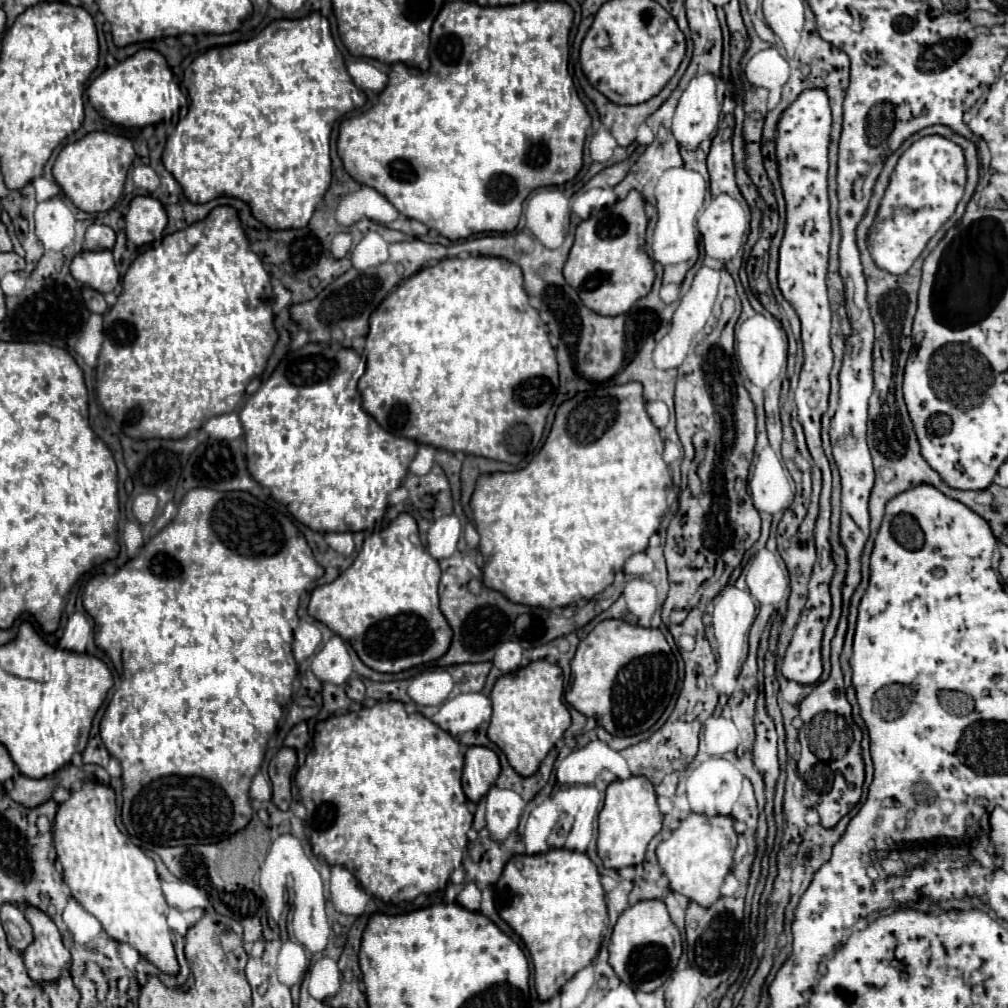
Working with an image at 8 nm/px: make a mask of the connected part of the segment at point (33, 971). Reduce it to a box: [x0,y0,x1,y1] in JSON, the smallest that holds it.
[23,906,71,982]

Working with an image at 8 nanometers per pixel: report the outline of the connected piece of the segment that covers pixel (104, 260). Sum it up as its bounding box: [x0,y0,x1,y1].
[71,250,119,294]

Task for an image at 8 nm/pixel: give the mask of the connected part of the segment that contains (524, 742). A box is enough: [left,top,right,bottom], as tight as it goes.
[487,660,571,778]

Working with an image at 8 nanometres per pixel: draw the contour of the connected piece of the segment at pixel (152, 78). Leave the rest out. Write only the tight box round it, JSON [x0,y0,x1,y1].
[87,48,188,128]

